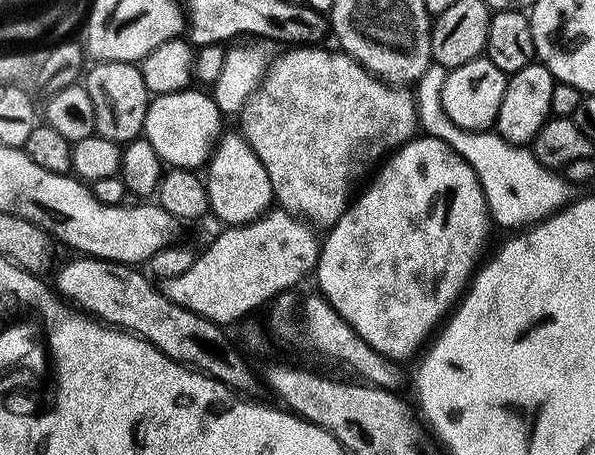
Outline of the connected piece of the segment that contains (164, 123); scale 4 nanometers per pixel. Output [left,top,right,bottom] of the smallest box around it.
[143,89,223,168]

